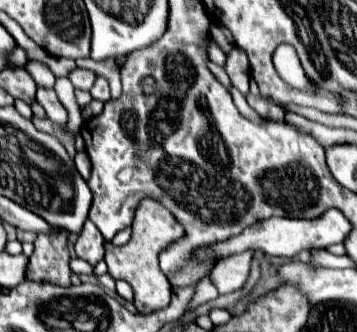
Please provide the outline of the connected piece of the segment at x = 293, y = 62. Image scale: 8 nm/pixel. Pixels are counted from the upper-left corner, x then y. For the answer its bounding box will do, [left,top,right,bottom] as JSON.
[275,44,315,90]

